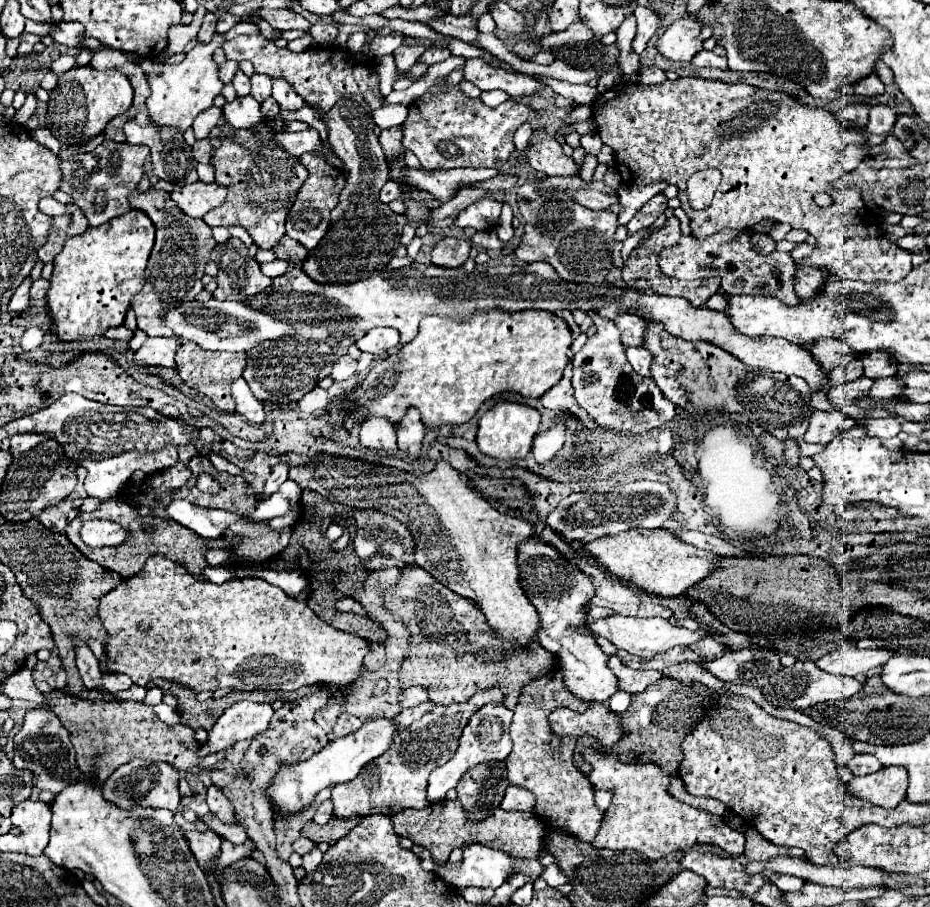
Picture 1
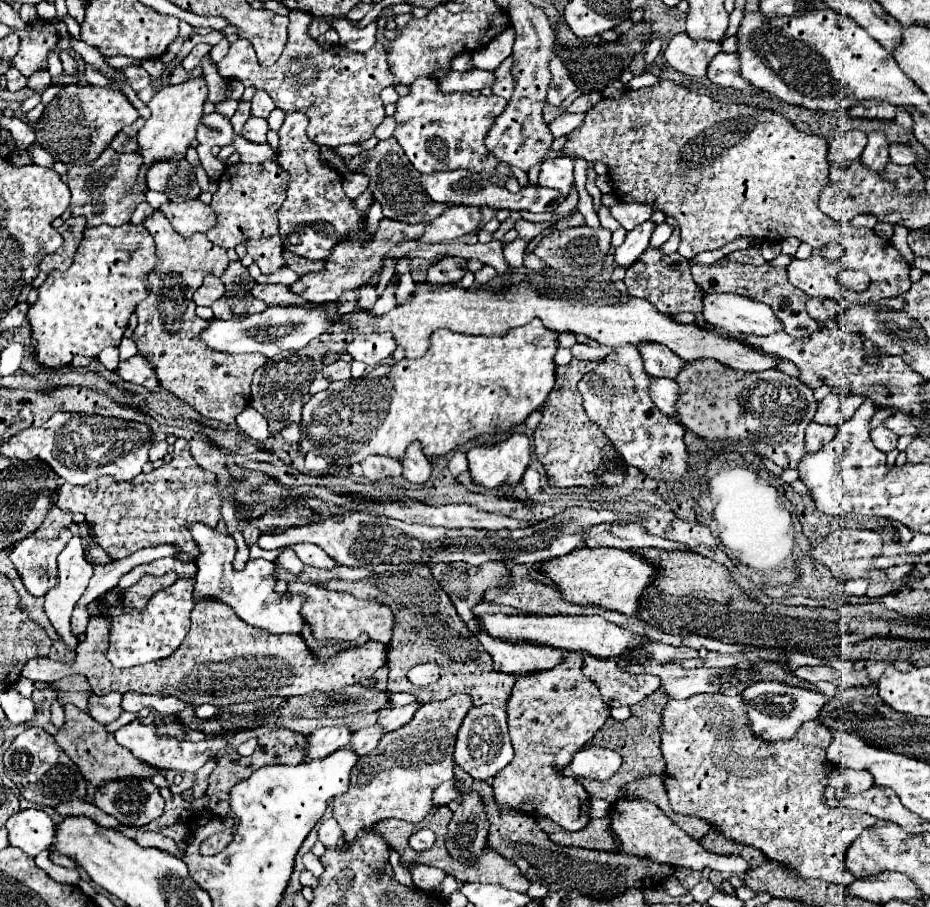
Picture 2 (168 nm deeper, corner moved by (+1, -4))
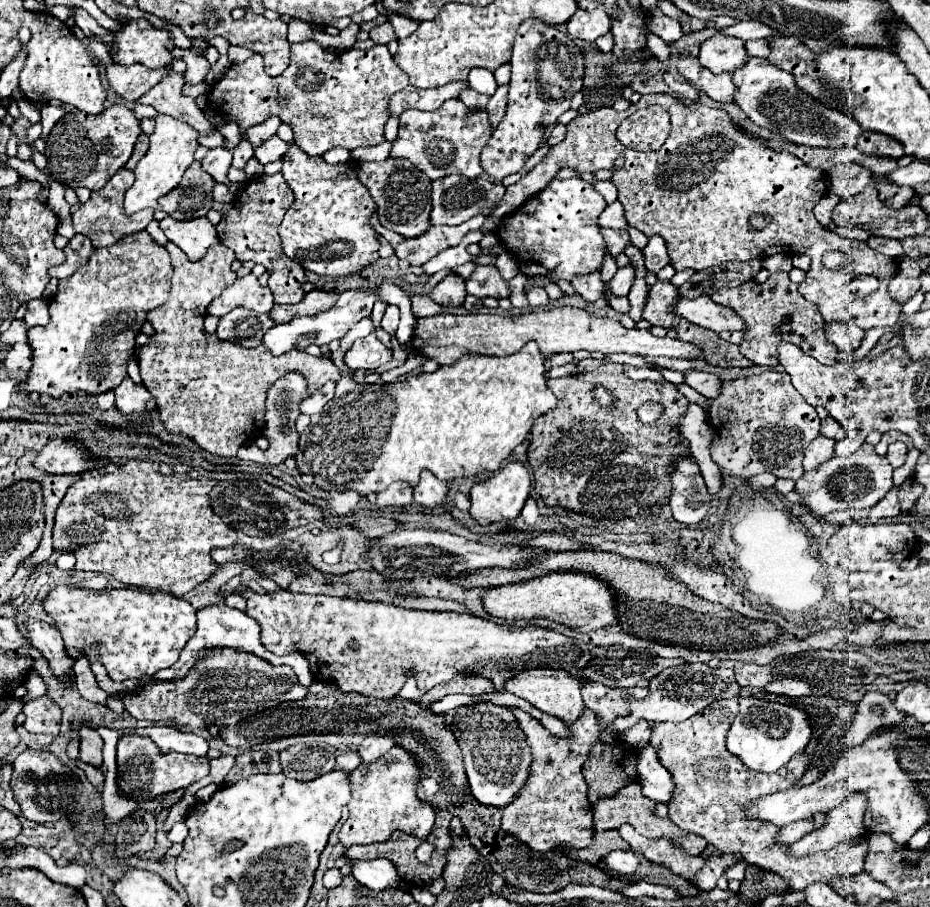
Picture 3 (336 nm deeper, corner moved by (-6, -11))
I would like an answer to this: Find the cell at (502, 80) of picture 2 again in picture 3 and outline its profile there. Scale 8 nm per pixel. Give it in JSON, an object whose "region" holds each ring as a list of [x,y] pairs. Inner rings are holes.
{"region":[[[500,85],[498,91],[490,97],[490,103],[486,107],[490,121],[494,125],[498,125],[502,121],[502,117],[506,115],[506,109],[508,109],[508,85]]]}

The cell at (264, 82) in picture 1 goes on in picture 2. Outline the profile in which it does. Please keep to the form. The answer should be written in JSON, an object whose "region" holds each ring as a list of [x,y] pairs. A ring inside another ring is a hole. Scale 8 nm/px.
{"region":[[[257,90],[255,96],[253,96],[253,100],[251,100],[251,116],[267,118],[273,112],[273,108],[275,108],[275,104],[269,98],[269,94],[263,92],[263,90]]]}

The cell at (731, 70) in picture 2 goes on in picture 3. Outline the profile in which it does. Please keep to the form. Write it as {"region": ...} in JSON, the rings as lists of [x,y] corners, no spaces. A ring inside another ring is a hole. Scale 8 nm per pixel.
{"region":[[[748,57],[748,61],[742,67],[734,69],[732,81],[736,85],[736,105],[756,125],[782,133],[790,143],[808,147],[844,147],[856,145],[856,139],[862,133],[856,119],[850,119],[850,115],[842,115],[842,111],[822,107],[822,103],[798,91],[790,73],[770,65],[762,57]]]}

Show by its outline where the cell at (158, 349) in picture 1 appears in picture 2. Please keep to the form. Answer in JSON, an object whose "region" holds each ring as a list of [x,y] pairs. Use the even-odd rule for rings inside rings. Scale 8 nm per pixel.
{"region":[[[135,354],[133,358],[119,362],[117,366],[117,374],[123,382],[131,382],[131,384],[139,384],[147,390],[155,390],[159,386],[159,380],[155,376],[153,366],[145,360],[145,356]]]}

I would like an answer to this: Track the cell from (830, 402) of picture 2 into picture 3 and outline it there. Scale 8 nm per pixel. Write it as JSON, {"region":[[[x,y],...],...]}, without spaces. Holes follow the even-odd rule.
{"region":[[[832,417],[822,419],[822,429],[820,429],[820,433],[822,433],[822,435],[826,435],[826,437],[830,437],[830,439],[836,439],[836,441],[840,441],[840,439],[844,437],[842,427],[840,427],[840,425],[838,425],[838,421],[836,421],[836,419],[832,419]]]}

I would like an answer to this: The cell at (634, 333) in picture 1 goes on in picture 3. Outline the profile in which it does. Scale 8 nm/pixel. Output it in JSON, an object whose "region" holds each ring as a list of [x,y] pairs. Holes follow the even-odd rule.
{"region":[[[688,369],[682,373],[686,379],[686,385],[690,385],[692,389],[696,389],[698,393],[702,393],[704,397],[714,397],[720,391],[720,379],[712,373],[704,373],[704,371],[696,371],[696,369]]]}

